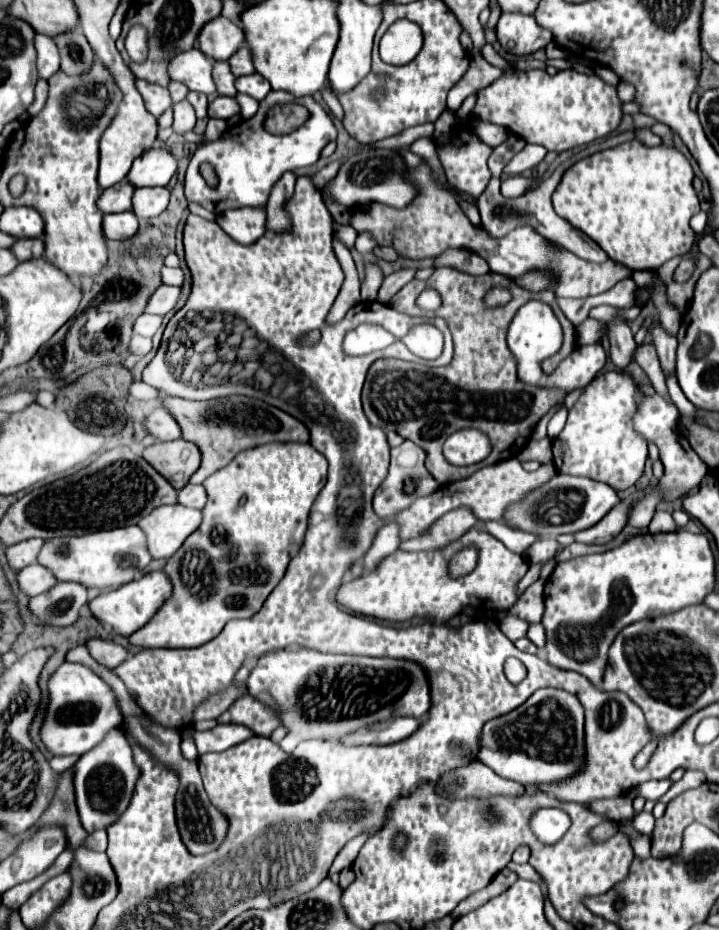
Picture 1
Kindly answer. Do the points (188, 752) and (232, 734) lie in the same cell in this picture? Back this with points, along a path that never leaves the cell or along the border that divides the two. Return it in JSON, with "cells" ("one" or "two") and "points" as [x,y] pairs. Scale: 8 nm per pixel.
{"cells":"two","points":[[189,734],[191,738],[195,741],[199,757]]}

